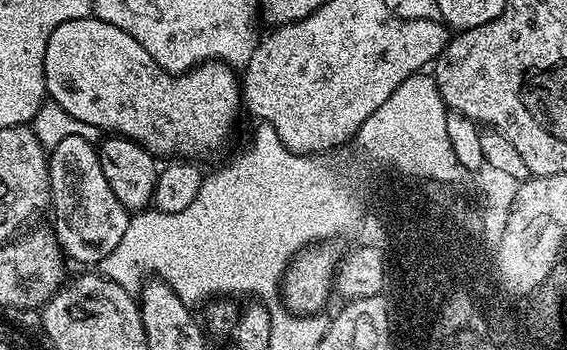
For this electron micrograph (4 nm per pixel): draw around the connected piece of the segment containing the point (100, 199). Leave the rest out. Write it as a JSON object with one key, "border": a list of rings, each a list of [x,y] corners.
{"border":[[[71,135],[57,143],[48,154],[49,159],[49,191],[51,213],[55,215],[53,230],[61,250],[73,262],[100,264],[105,257],[119,245],[123,234],[127,231],[131,213],[127,210],[104,178],[103,167],[99,164],[97,148],[94,142],[82,136]]]}

